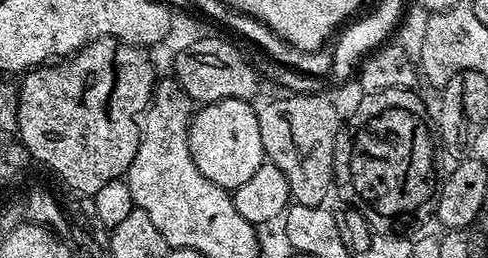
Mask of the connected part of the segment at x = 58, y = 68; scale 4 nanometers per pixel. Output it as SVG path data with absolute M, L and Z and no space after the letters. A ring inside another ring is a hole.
M107 38L95 39L91 43L86 43L76 53L62 58L60 61L50 62L48 65L42 65L33 68L31 71L24 72L20 76L21 83L17 87L17 130L19 143L26 147L30 155L36 162L41 162L43 166L50 167L67 186L73 191L85 197L91 197L107 181L115 181L122 178L128 172L131 161L135 161L135 153L139 149L141 140L141 124L139 120L144 116L146 109L149 108L155 94L155 78L153 79L153 63L149 60L150 52L140 47L135 47L127 43L116 43Z

